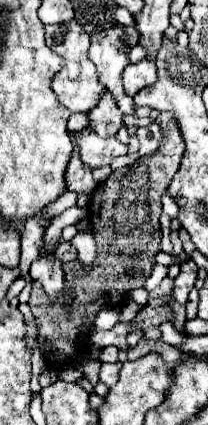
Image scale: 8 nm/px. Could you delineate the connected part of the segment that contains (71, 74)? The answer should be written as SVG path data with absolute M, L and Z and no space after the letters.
M72 19L64 25L48 25L46 41L48 41L48 47L52 47L64 59L62 71L52 81L52 89L58 101L62 101L62 105L68 107L72 113L88 113L88 109L92 109L92 105L96 105L96 101L104 93L104 87L98 81L96 67L88 59L88 47L90 47L88 33L84 33L84 27L80 27L80 23Z

